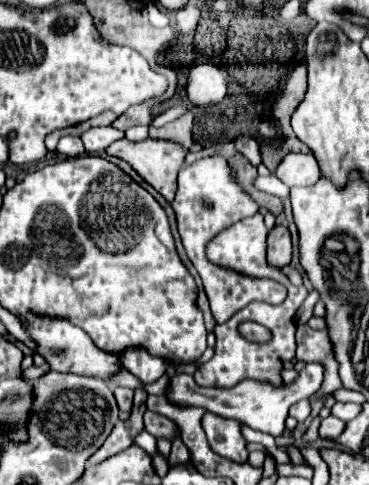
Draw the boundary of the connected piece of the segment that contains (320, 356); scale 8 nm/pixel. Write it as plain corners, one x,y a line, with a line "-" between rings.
299,325
299,329
297,329
297,359
321,363
325,367
325,381
323,381
319,393
315,393
311,397
311,401
315,401
323,393
333,393
343,387
339,373
337,373
337,359
333,355
333,343
329,343
327,329
315,331
309,325

